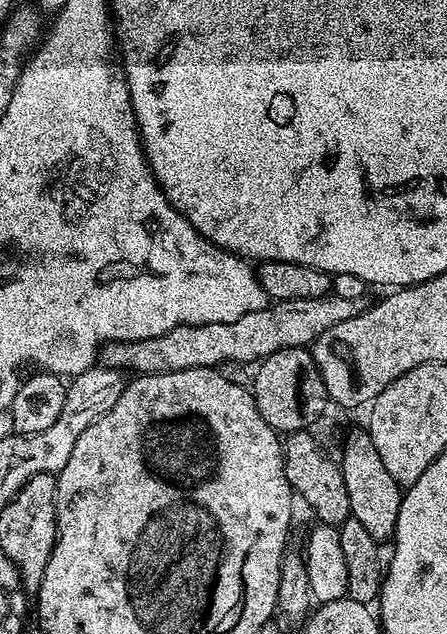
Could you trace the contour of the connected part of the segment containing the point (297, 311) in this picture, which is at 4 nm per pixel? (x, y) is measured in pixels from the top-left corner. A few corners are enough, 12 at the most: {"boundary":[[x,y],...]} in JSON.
{"boundary":[[368,298],[274,302],[239,321],[121,343],[149,375],[308,348]]}

